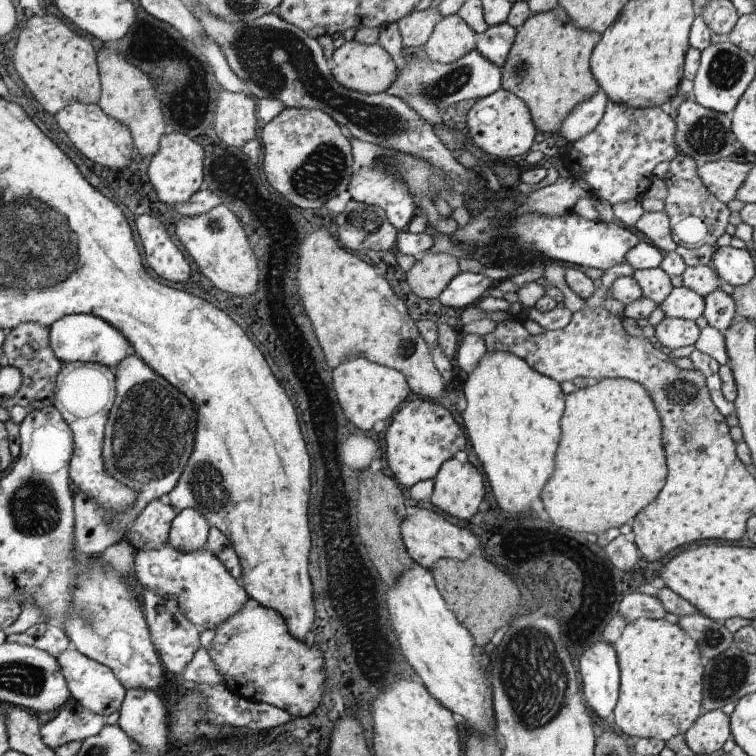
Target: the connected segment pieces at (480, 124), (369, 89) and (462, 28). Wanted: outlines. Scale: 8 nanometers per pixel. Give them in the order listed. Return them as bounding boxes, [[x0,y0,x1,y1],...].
[[462,87,536,162],[330,41,396,94],[425,14,476,64]]

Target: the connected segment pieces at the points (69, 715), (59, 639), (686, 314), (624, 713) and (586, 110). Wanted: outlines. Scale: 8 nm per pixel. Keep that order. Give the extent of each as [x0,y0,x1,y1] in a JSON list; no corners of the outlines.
[[39,696,105,750],[7,622,72,657],[661,286,705,321],[613,618,705,741],[560,88,608,143]]

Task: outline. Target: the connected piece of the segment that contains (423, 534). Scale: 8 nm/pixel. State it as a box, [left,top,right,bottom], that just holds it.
[400,505,478,569]

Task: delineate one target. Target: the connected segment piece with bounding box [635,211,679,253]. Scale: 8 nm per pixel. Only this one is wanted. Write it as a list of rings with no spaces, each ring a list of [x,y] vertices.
[[[644,211],[635,226],[655,247],[664,253],[675,251],[679,247],[672,238],[669,216],[665,211]]]

